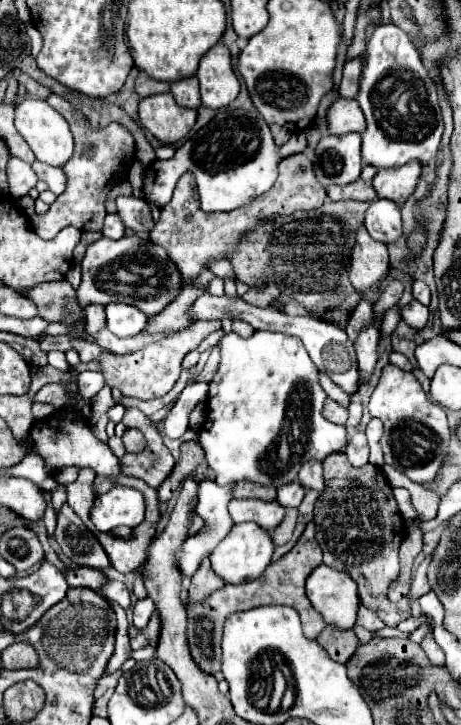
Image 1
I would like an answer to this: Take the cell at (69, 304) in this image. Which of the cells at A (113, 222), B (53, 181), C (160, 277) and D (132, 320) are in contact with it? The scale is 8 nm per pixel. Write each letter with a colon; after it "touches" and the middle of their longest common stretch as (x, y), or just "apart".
A: apart
B: apart
C: touches (77, 299)
D: apart

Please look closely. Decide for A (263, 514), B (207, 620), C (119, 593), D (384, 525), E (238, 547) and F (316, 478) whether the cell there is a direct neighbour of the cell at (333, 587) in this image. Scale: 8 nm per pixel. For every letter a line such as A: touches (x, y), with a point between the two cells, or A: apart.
A: apart
B: touches (310, 600)
C: apart
D: touches (350, 577)
E: apart
F: apart

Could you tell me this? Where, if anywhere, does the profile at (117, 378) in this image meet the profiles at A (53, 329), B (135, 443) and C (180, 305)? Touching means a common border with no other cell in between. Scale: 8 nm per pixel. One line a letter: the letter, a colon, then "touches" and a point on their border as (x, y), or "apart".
A: touches (53, 335)
B: apart
C: touches (185, 327)

